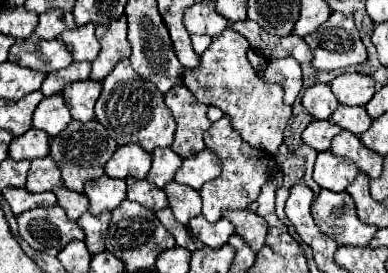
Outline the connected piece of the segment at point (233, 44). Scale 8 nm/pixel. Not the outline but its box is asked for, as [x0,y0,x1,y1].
[184,28,292,154]

